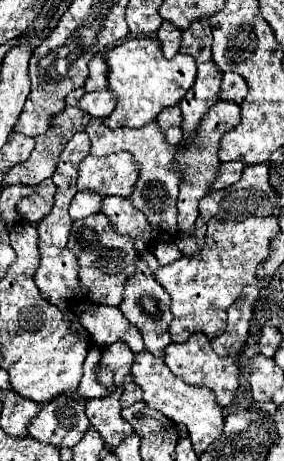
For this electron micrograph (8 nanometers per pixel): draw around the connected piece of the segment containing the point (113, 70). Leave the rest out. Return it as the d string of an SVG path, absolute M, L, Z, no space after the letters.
M150 37L130 39L120 47L114 47L108 51L106 61L110 65L110 89L118 95L116 109L104 119L110 129L116 129L116 125L142 127L148 121L154 121L162 109L178 105L196 79L196 63L192 57L178 53L172 59L164 59L158 39Z

